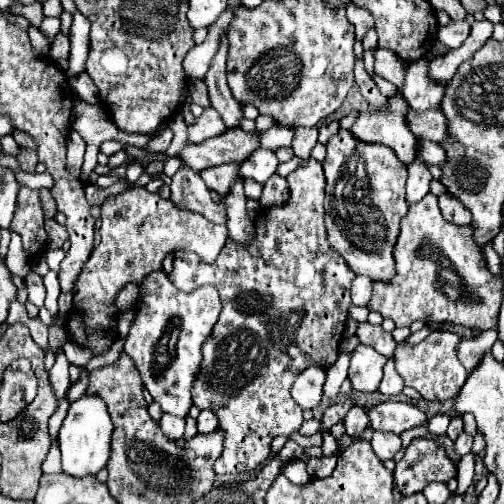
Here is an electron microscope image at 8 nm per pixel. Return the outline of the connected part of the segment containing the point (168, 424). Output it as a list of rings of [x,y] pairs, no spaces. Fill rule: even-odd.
[[[162,412],[160,428],[164,430],[164,434],[166,434],[170,440],[180,440],[182,434],[184,434],[184,418],[168,416],[168,412]]]

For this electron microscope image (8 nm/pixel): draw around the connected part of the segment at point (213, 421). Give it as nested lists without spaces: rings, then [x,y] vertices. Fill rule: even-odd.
[[[202,410],[196,420],[198,420],[198,432],[206,434],[206,432],[214,432],[218,428],[218,418],[214,416],[214,412]]]

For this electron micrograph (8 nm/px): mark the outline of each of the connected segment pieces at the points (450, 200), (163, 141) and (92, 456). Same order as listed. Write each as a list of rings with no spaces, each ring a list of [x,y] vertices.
[[[442,194],[438,198],[438,206],[442,210],[442,216],[458,226],[468,226],[470,224],[470,212],[466,212],[462,208],[462,204],[458,204],[458,200],[454,200],[454,196],[450,194]]]
[[[166,128],[160,136],[156,136],[156,138],[150,142],[150,146],[146,146],[146,150],[148,150],[148,152],[166,152],[166,148],[169,147],[172,139],[172,130]]]
[[[82,396],[76,402],[72,402],[58,436],[62,452],[62,470],[76,478],[98,474],[108,464],[110,458],[112,430],[114,426],[104,400],[98,400],[98,396]]]

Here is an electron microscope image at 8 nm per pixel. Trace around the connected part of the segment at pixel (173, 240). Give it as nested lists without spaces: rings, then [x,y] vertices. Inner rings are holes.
[[[132,186],[118,196],[108,196],[102,204],[100,220],[102,240],[76,280],[74,304],[68,312],[68,326],[74,342],[92,348],[96,354],[108,350],[116,340],[116,336],[112,336],[118,334],[118,308],[114,306],[114,298],[124,284],[138,284],[148,272],[162,270],[162,260],[176,250],[196,252],[206,262],[216,260],[228,238],[226,226],[218,226],[198,216],[198,212],[186,212],[172,204],[170,198],[166,200],[160,194],[152,194],[144,186]]]

